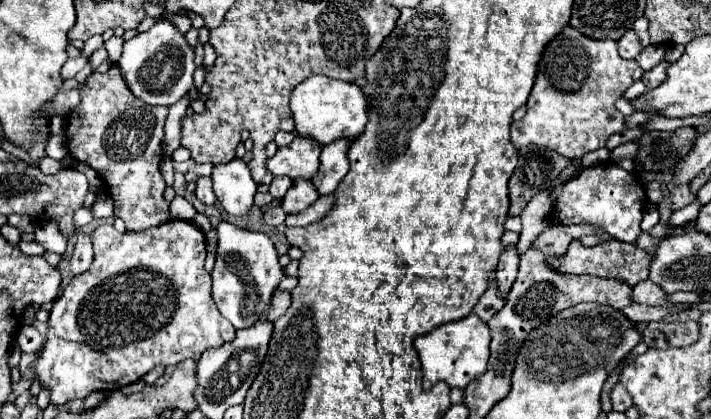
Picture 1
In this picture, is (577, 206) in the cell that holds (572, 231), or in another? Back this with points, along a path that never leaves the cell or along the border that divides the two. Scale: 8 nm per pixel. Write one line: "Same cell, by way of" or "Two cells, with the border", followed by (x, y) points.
Two cells, with the border (552, 223), (560, 225), (562, 227), (569, 227), (570, 225), (581, 225), (582, 223), (591, 223), (597, 225), (598, 229), (604, 231), (605, 233)

